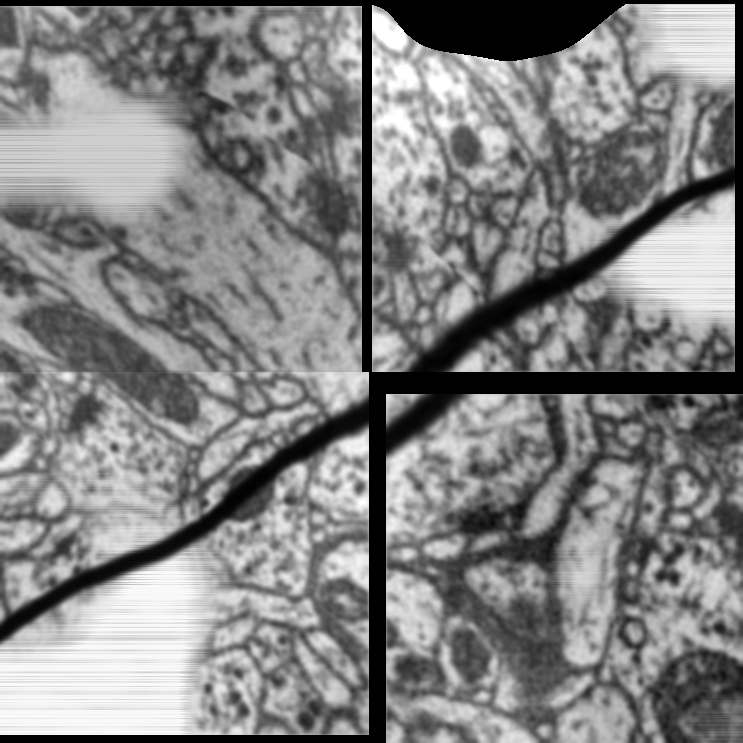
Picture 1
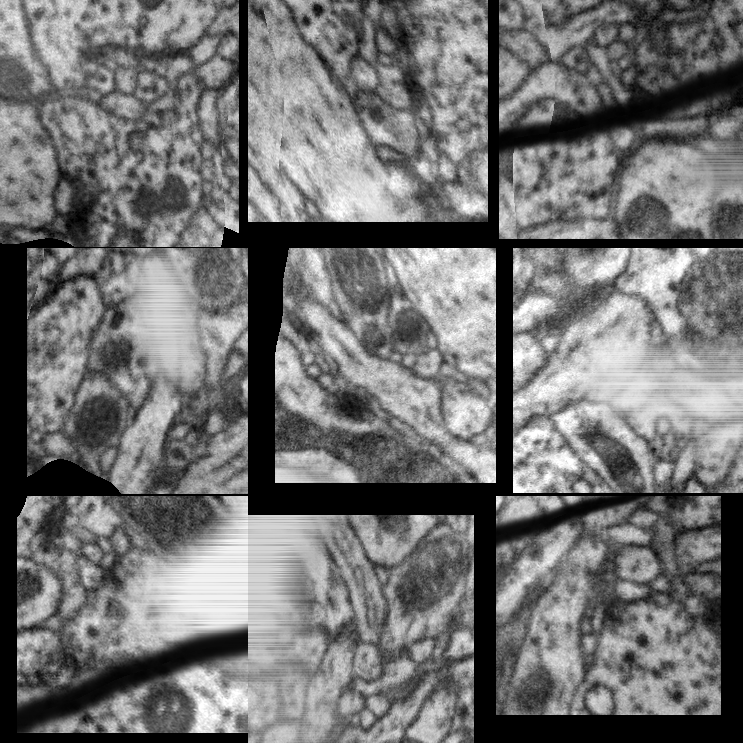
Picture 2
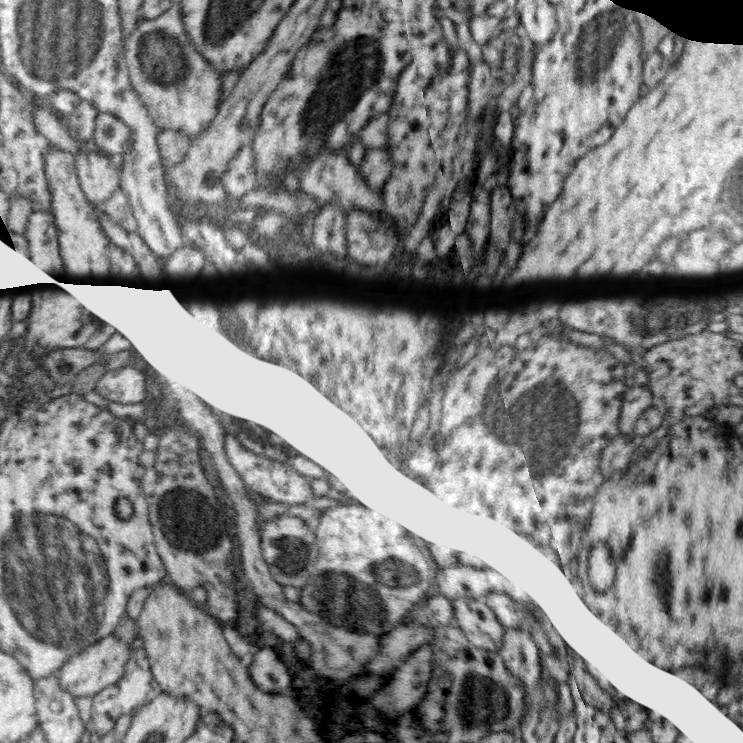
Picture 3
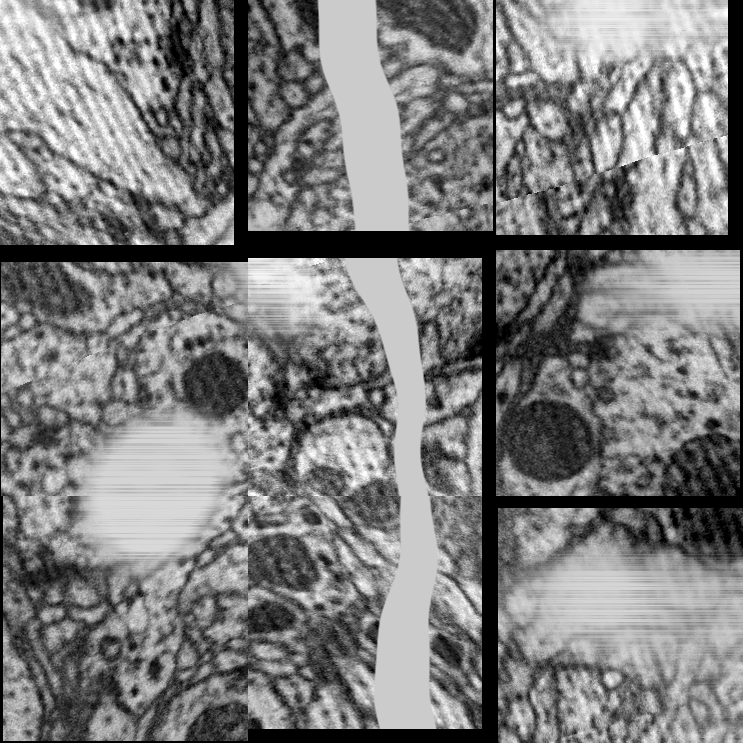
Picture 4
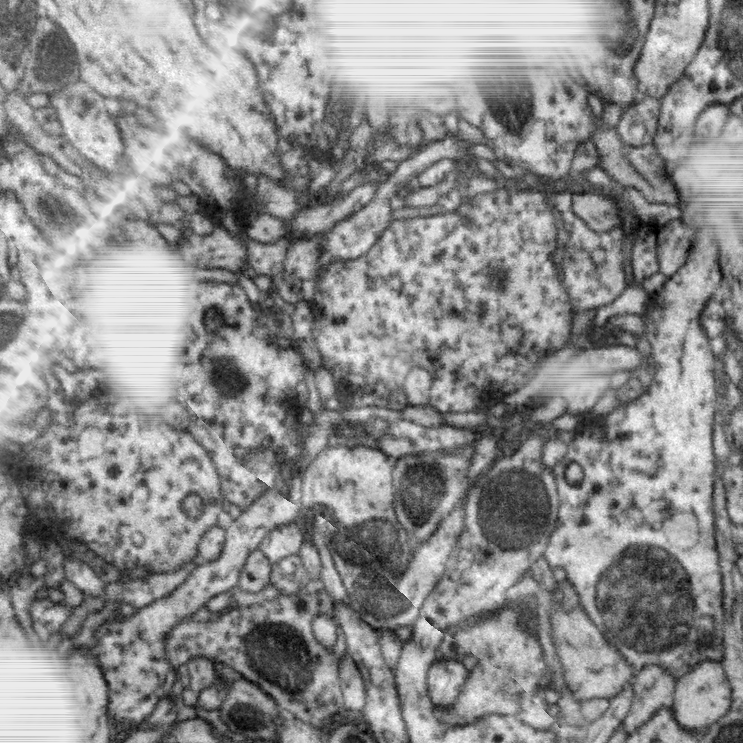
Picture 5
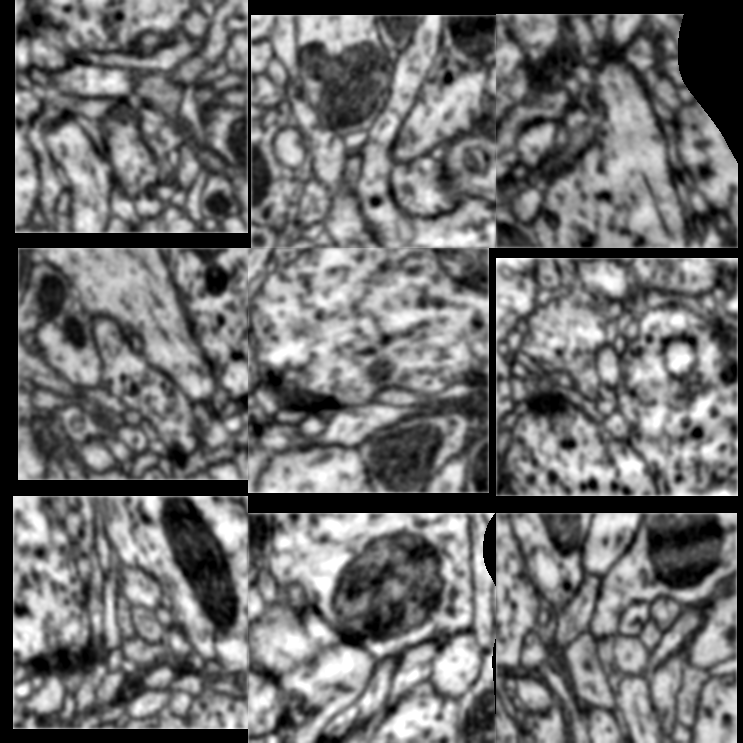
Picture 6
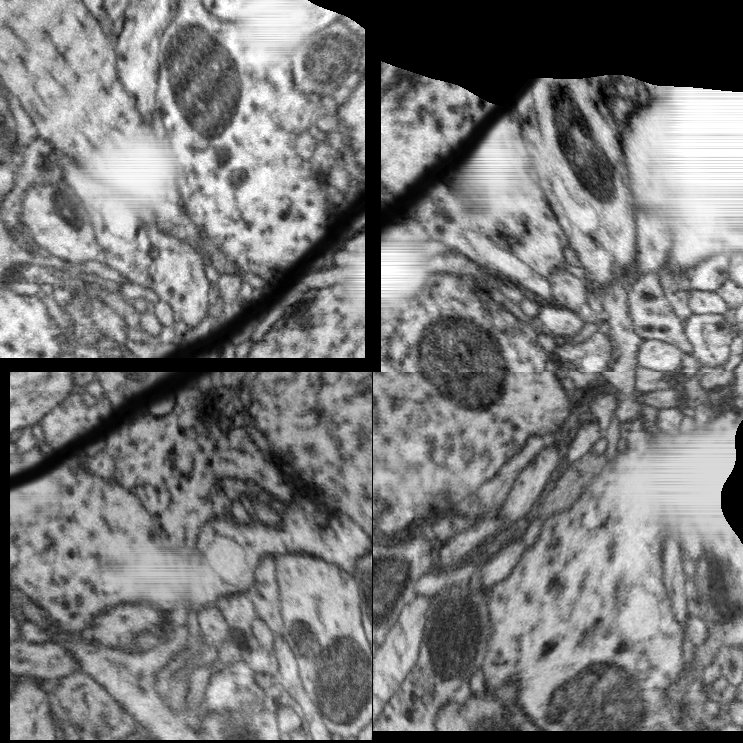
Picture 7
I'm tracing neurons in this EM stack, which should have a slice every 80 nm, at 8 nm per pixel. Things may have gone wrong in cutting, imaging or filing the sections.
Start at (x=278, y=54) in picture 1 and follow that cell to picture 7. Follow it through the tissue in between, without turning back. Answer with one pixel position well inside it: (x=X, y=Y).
(x=312, y=12)

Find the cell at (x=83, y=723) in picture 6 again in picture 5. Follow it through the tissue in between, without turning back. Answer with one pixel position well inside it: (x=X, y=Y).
(x=303, y=256)

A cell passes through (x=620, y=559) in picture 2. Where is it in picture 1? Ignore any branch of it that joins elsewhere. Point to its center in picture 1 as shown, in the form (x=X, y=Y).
(x=688, y=487)

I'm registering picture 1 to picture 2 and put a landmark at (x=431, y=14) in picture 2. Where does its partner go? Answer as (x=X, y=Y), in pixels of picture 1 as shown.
(x=378, y=136)

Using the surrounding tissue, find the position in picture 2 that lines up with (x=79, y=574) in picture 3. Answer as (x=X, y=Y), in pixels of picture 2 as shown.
(x=706, y=305)

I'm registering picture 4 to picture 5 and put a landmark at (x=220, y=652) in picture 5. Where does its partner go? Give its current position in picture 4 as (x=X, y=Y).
(x=226, y=588)

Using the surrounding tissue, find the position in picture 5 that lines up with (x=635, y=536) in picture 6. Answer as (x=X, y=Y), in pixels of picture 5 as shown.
(x=708, y=34)

